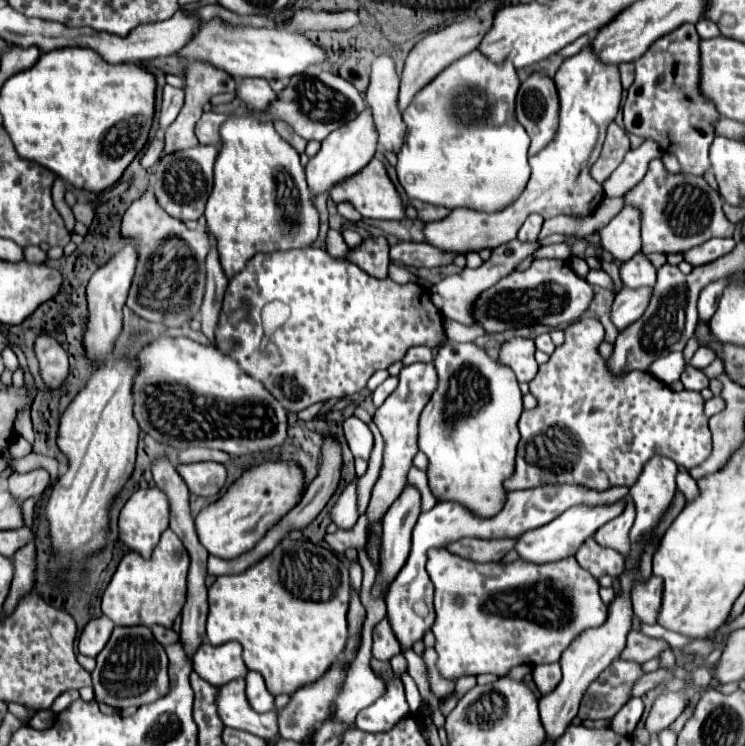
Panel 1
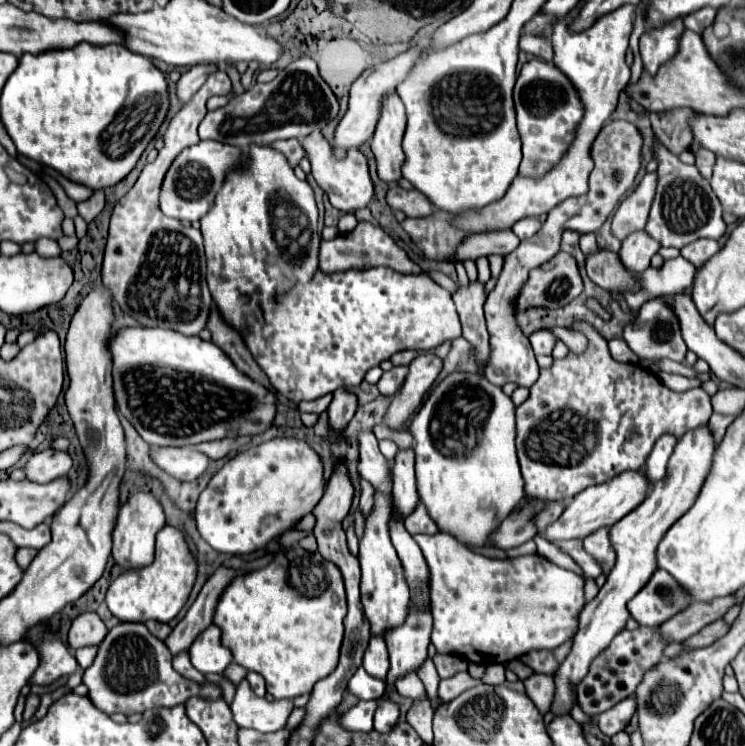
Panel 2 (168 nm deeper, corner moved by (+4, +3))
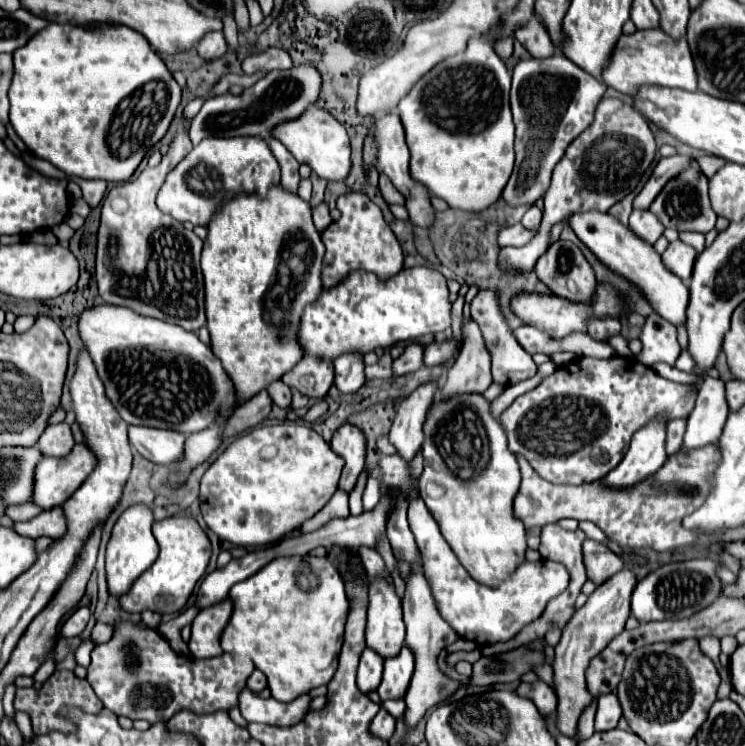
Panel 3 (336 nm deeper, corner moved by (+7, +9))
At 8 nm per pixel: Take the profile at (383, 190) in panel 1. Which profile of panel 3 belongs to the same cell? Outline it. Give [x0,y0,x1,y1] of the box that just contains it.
[274,108,352,182]

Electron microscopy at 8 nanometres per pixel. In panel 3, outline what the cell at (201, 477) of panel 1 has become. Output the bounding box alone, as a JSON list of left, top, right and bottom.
[80,304,238,466]

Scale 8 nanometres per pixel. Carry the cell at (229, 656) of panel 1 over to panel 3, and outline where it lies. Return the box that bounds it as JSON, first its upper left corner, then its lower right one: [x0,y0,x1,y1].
[188,600,232,660]

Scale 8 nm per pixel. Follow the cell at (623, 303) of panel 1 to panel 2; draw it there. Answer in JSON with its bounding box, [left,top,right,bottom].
[625,256,697,310]

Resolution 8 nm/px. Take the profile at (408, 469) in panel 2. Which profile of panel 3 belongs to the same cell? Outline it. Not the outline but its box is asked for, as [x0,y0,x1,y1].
[390,384,438,464]

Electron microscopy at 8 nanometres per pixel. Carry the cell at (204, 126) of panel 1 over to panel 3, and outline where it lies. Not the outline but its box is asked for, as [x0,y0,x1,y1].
[190,62,322,144]

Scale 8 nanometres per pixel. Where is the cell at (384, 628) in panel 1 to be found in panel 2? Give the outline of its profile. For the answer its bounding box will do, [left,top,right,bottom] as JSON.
[363,636,389,680]

